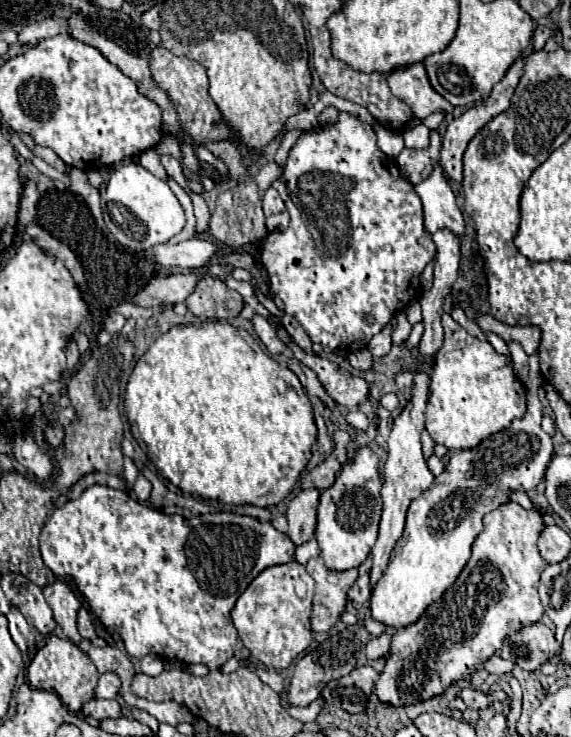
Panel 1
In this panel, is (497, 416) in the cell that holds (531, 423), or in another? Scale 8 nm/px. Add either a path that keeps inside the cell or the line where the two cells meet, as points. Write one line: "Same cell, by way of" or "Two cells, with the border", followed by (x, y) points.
Two cells, with the border (450, 452), (474, 449), (490, 436), (495, 436), (497, 433), (508, 429), (515, 419), (522, 419), (527, 412), (526, 387), (523, 383)

